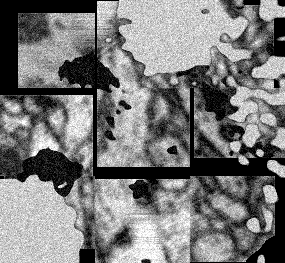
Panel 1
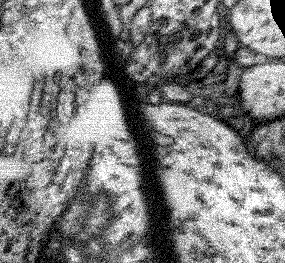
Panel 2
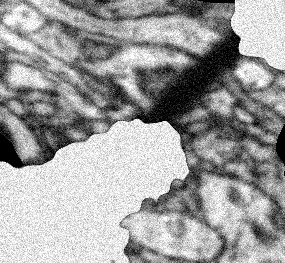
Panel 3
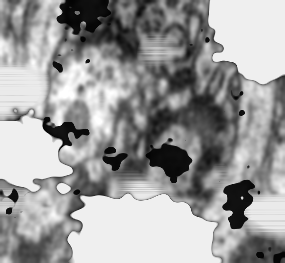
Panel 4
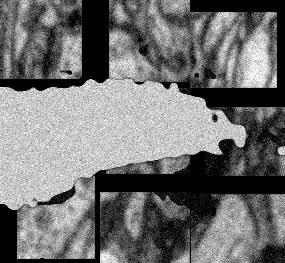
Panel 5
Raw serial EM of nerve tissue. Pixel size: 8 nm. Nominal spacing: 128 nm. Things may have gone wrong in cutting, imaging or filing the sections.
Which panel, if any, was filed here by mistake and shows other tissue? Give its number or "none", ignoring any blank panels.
2

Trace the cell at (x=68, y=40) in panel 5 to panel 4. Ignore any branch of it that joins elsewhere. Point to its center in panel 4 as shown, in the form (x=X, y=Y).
(x=80, y=102)

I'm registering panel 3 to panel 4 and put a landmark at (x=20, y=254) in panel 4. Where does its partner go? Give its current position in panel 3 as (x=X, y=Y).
(x=43, y=21)

